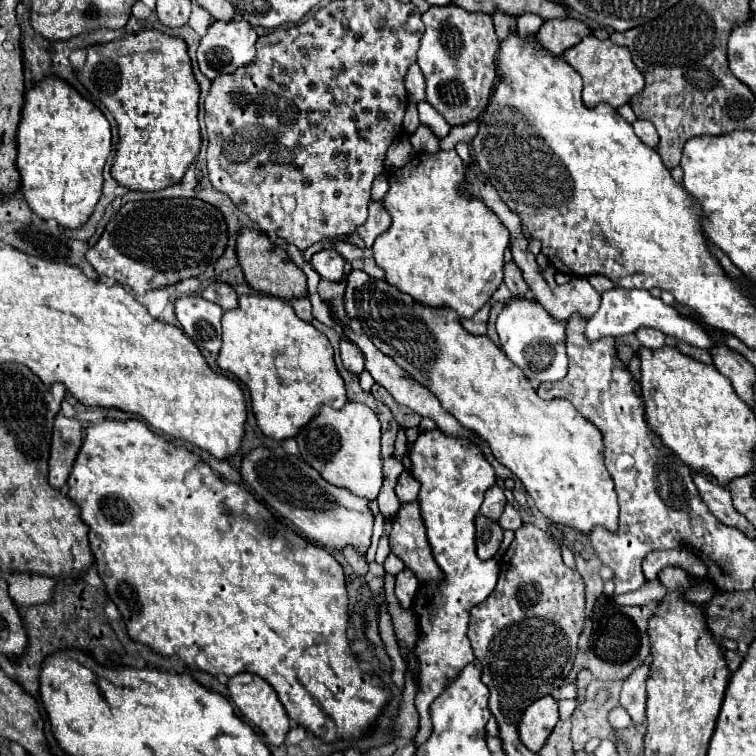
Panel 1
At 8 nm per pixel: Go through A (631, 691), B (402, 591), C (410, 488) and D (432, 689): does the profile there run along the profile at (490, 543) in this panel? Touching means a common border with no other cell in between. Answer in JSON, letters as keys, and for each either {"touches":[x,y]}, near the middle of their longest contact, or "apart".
{"A":"apart","B":"apart","C":"apart","D":{"touches":[475,541]}}

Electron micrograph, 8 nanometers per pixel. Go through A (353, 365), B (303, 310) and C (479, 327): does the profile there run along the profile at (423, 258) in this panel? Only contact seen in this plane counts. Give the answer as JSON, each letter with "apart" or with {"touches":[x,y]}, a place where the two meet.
{"A":"apart","B":"apart","C":{"touches":[476,313]}}

